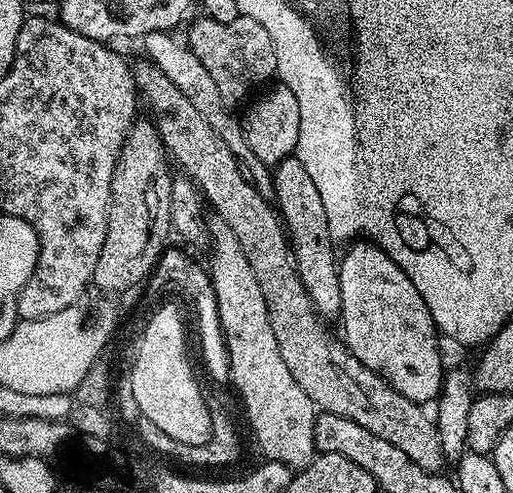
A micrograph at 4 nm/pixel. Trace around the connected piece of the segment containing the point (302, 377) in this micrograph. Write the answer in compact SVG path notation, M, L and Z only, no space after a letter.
M146 56L140 58L139 62L135 61L132 66L135 91L144 99L145 105L146 102L150 105L149 117L158 127L158 135L166 148L167 155L186 169L183 170L185 177L198 187L209 209L211 206L218 213L215 214L217 221L226 222L228 228L232 228L236 240L240 240L240 248L244 248L244 256L248 256L248 264L252 264L252 272L256 272L256 280L260 280L260 292L264 292L264 304L268 304L268 316L272 324L272 332L276 332L276 340L280 344L280 356L284 356L284 364L288 364L288 372L292 372L296 384L304 388L304 392L314 401L319 411L356 420L360 428L368 428L368 432L388 440L388 444L393 444L395 448L400 448L400 452L404 452L408 460L420 464L422 470L433 474L439 473L443 469L444 459L435 419L431 415L429 418L422 411L425 409L419 403L408 400L408 396L400 396L400 392L396 392L396 388L389 386L379 374L360 364L360 360L352 356L345 341L340 340L337 333L330 334L331 327L319 318L313 308L312 300L306 294L304 284L301 283L278 210L268 199L260 196L260 192L256 192L254 185L240 174L238 158L231 148L228 148L228 144L216 134L208 121L196 112L195 105L188 100L187 96L184 96L180 89L164 76L154 62Z

